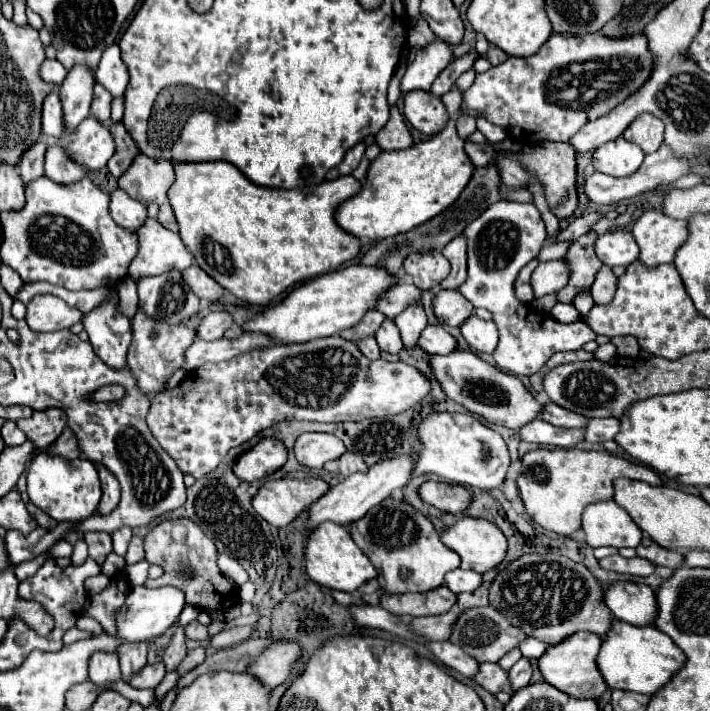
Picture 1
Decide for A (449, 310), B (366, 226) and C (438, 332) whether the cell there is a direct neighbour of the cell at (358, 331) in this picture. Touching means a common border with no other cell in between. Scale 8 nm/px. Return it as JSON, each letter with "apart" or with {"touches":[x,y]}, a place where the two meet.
{"A":"apart","B":"apart","C":"apart"}

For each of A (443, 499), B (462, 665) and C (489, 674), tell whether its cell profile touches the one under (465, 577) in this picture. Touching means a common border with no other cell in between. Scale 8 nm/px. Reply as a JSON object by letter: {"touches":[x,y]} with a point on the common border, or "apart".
{"A":"apart","B":"apart","C":"apart"}

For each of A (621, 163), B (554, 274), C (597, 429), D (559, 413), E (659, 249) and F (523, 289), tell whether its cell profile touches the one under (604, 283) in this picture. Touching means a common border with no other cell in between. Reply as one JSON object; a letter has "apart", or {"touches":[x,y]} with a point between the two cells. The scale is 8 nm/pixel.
{"A":"apart","B":"apart","C":"apart","D":"apart","E":"apart","F":"apart"}

